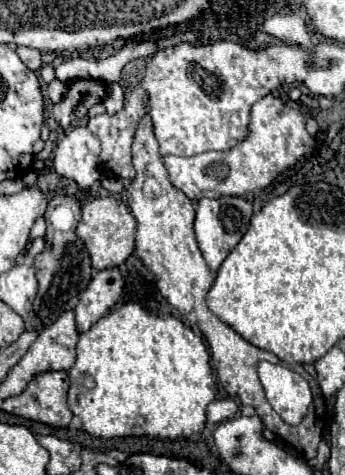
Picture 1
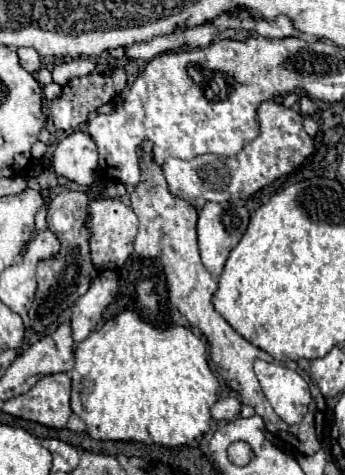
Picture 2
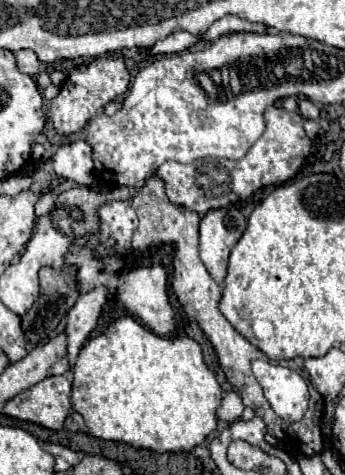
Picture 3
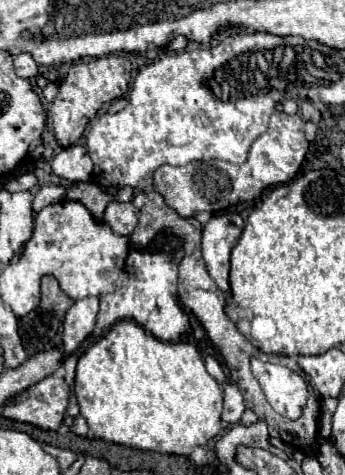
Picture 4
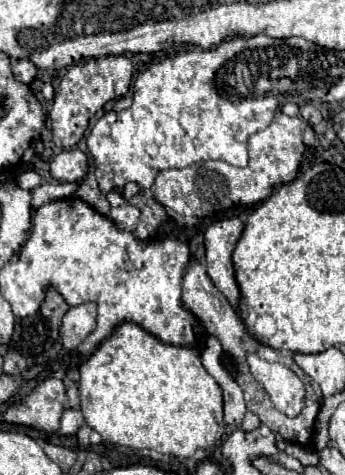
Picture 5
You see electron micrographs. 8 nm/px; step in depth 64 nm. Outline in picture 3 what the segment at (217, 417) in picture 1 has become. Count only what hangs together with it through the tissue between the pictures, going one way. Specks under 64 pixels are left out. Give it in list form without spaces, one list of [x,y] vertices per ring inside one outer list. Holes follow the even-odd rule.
[[[228,392],[222,402],[220,402],[220,408],[216,410],[216,416],[218,420],[224,420],[224,422],[234,422],[240,418],[244,410],[244,404],[242,404],[242,398],[236,394],[236,392]]]

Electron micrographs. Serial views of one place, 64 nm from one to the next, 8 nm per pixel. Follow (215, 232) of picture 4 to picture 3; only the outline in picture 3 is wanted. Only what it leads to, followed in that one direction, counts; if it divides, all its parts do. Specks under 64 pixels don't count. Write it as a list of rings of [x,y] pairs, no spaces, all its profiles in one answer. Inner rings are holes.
[[[238,208],[208,210],[200,220],[200,258],[210,276],[222,284],[232,246],[246,230],[246,218]]]

